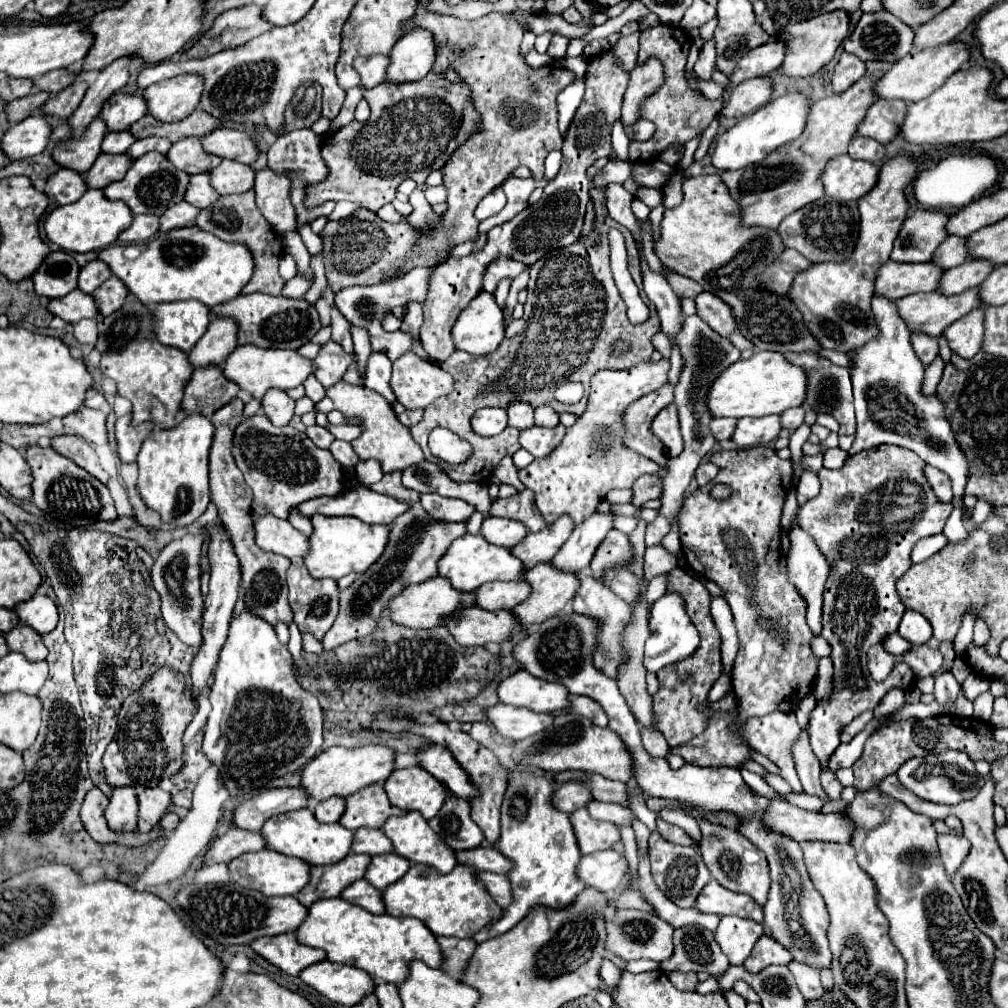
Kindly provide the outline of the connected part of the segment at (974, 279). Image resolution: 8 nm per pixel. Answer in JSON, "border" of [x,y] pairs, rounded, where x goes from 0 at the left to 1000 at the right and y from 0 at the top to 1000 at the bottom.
{"border":[[[959,255],[957,261],[936,271],[936,277],[932,281],[932,289],[938,293],[945,293],[945,291],[953,291],[961,285],[973,283],[985,267],[987,267],[987,263],[979,257]]]}

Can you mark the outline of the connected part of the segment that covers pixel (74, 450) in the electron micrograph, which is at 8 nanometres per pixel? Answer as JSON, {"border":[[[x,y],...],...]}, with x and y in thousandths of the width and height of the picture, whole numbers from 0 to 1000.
{"border":[[[61,432],[61,434],[53,434],[51,436],[51,445],[55,445],[59,451],[70,455],[72,459],[76,459],[80,465],[88,467],[92,473],[96,473],[98,477],[106,477],[108,471],[100,465],[98,461],[98,453],[96,449],[90,445],[90,441],[86,438],[82,438],[76,432]]]}

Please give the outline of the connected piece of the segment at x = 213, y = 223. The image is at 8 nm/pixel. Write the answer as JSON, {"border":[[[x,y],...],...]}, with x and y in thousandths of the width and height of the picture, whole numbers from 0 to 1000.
{"border":[[[245,189],[239,193],[221,193],[213,203],[203,205],[197,215],[195,215],[195,225],[199,225],[201,229],[209,229],[211,233],[225,237],[225,239],[239,239],[243,243],[247,243],[247,247],[251,249],[253,255],[253,269],[249,279],[243,283],[241,291],[265,291],[265,293],[279,293],[281,289],[281,275],[277,273],[277,255],[281,253],[281,245],[275,237],[273,227],[269,225],[269,221],[259,213],[255,201],[253,201],[253,189]]]}

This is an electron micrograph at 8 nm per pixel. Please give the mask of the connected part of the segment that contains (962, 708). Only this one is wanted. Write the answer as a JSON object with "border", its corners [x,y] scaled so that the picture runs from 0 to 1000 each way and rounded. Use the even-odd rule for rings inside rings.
{"border":[[[954,684],[945,699],[947,699],[947,707],[953,709],[953,711],[963,711],[965,709],[965,697],[961,693],[957,693]]]}

